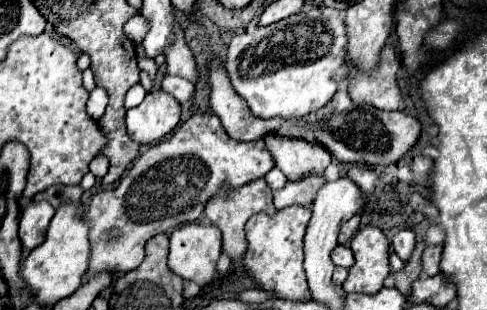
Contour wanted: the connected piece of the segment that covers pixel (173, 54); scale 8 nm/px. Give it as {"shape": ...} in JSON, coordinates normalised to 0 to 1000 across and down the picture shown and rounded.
{"shape":[[[366,71],[357,77],[357,103],[361,103],[357,155],[345,155],[345,161],[341,161],[341,206],[345,206],[345,232],[349,232],[349,239],[378,245],[378,252],[386,252],[390,265],[402,265],[402,252],[407,252],[402,200],[398,200],[398,187],[394,187],[390,155],[386,155],[386,148],[382,148],[382,135],[378,135],[374,90],[370,90],[370,77],[366,77]]]}

